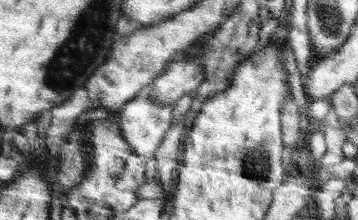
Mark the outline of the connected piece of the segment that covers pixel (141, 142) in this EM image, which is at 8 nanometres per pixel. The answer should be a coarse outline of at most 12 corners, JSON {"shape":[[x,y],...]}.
{"shape":[[146,95],[125,103],[120,136],[153,160],[171,128],[175,103]]}

